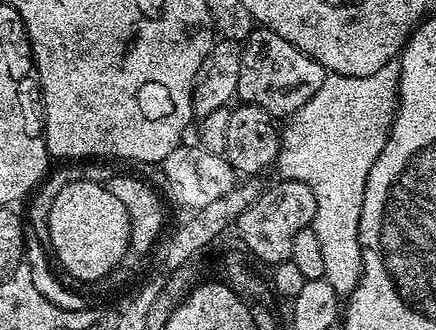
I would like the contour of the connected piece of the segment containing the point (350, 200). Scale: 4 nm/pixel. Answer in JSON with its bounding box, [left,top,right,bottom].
[278,62,399,296]

